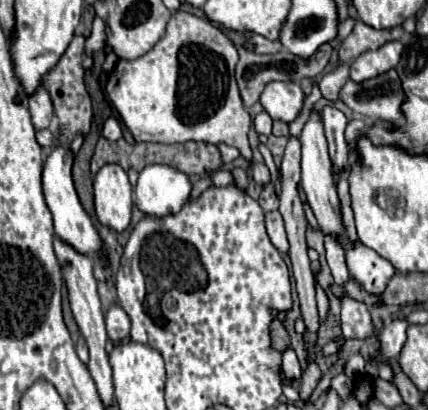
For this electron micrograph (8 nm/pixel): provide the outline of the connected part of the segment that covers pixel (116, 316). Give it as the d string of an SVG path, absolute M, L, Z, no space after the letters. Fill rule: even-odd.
M112 304L104 318L106 318L108 336L110 336L112 342L120 342L122 338L128 336L128 332L130 332L130 318L118 304Z

